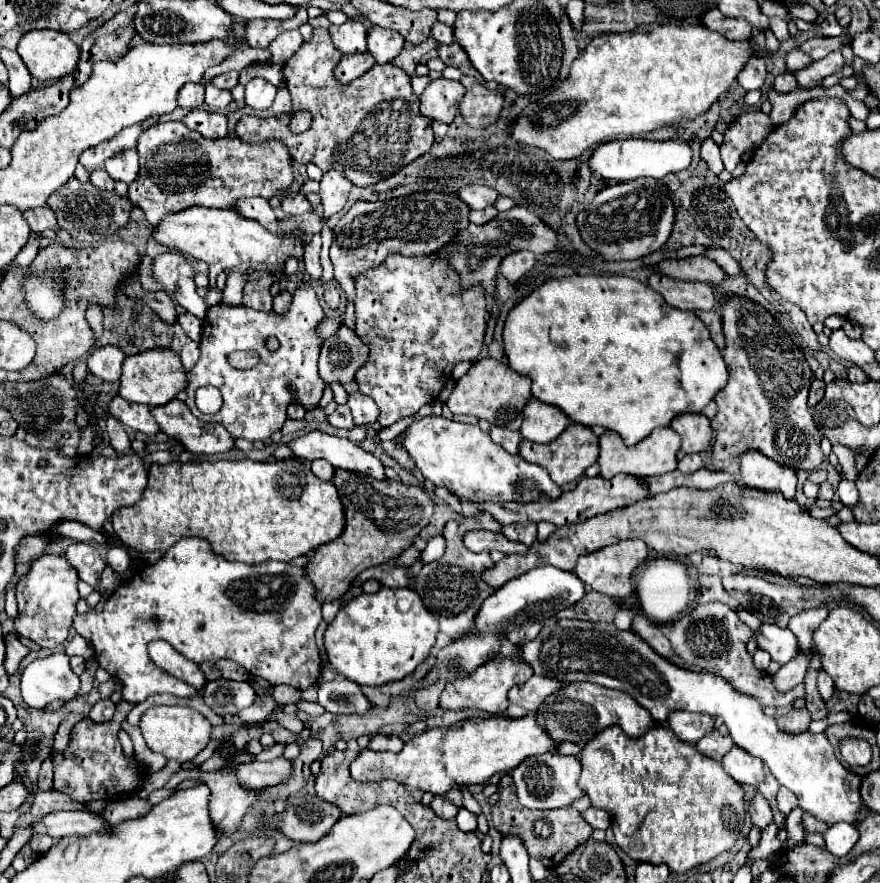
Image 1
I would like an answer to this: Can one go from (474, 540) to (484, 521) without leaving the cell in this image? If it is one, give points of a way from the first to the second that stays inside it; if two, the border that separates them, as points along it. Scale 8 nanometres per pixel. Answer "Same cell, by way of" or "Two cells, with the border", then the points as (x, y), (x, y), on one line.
Two cells, with the border (490, 552), (474, 553), (470, 551), (464, 545), (463, 536), (471, 530), (486, 530), (493, 531), (493, 533), (502, 532)

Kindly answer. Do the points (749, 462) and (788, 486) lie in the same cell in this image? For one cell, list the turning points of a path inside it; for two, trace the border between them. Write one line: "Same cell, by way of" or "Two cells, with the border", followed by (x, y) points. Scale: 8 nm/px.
Same cell, by way of (786, 484)

